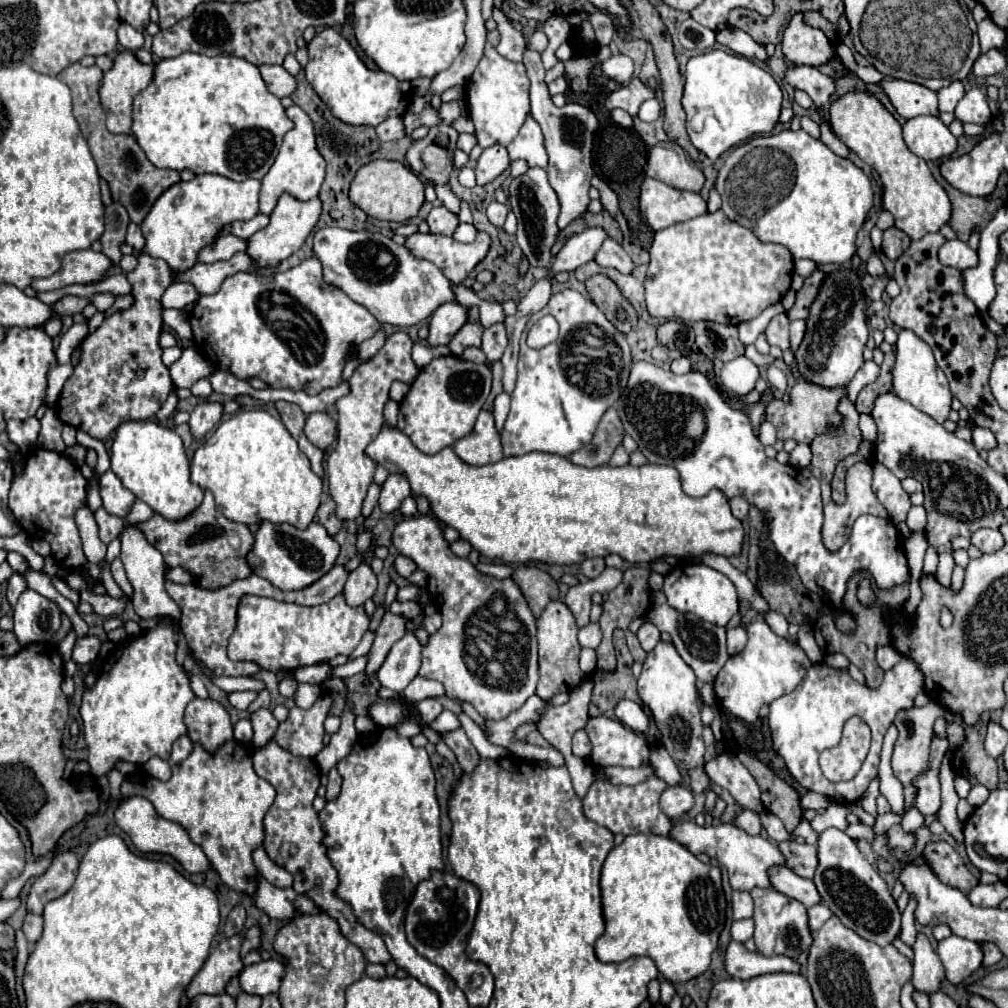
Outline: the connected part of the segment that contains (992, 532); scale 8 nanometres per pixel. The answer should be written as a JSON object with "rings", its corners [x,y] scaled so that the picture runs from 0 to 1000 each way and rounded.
{"rings":[[[972,525],[964,531],[964,541],[974,549],[986,549],[996,541],[996,533],[990,525]]]}

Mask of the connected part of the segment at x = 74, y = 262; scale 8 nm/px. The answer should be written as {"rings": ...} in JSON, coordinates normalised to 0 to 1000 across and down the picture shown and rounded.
{"rings":[[[71,249],[62,257],[62,265],[44,277],[34,277],[32,285],[36,289],[54,289],[73,281],[93,281],[99,279],[105,269],[111,265],[111,259],[101,249]]]}

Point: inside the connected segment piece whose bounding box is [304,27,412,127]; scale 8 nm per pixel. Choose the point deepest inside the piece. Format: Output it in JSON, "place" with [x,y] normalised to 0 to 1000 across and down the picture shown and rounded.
{"place":[354,94]}

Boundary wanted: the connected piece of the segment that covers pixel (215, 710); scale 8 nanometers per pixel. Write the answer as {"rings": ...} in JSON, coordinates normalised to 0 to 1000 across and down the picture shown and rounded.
{"rings":[[[190,693],[183,707],[187,731],[192,737],[202,737],[206,745],[214,745],[218,737],[230,733],[230,715],[226,705],[212,693]]]}

